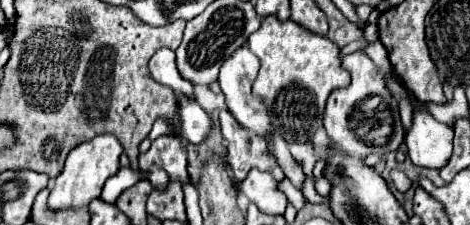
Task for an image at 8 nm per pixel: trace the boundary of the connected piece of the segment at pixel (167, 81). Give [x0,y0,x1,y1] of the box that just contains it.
[149,47,195,98]

